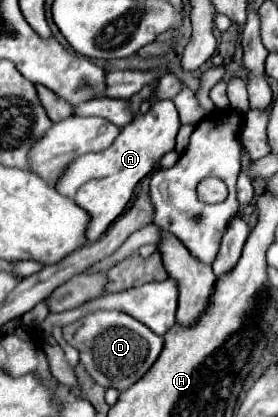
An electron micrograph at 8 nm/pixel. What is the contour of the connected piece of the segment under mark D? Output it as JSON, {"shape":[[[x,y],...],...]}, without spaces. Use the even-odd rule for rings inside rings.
{"shape":[[[96,310],[86,314],[64,328],[64,340],[80,352],[80,362],[96,384],[120,392],[128,390],[152,368],[164,346],[164,340],[148,326],[118,310]]]}

